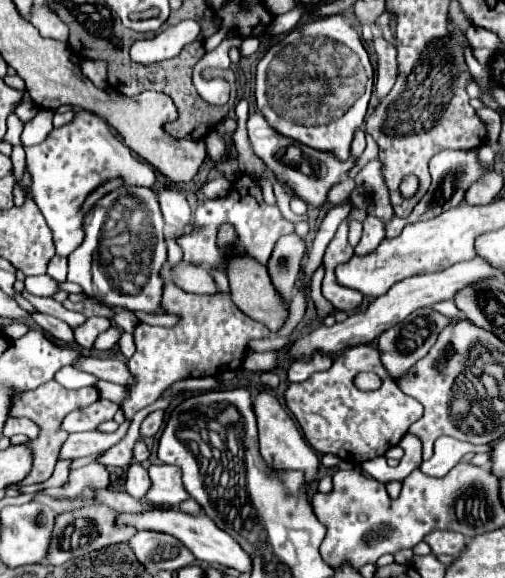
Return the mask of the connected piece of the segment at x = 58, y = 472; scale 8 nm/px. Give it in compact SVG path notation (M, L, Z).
M58 460L52 476L43 483L33 484L24 486L21 489L22 493L32 493L41 489L46 489L50 487L61 487L64 485L70 474L70 464L72 461Z

